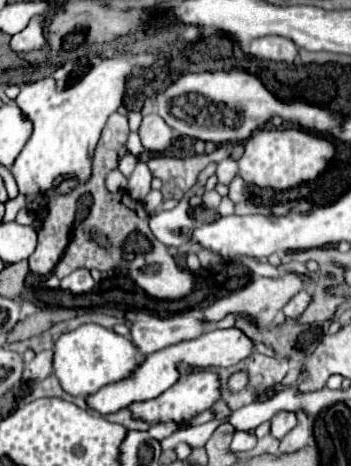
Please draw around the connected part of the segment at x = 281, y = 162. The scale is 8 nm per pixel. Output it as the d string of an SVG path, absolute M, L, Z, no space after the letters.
M264 128L264 130L256 130L248 138L246 152L238 162L232 158L222 160L218 164L216 176L226 186L230 184L230 180L236 174L240 174L248 184L256 184L260 188L288 190L306 180L314 180L328 166L332 156L334 156L334 146L320 136L312 136L312 134L308 134L304 130L296 130L296 128L288 128L288 130Z

